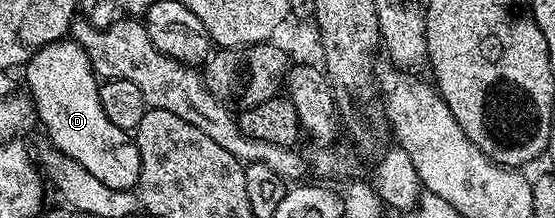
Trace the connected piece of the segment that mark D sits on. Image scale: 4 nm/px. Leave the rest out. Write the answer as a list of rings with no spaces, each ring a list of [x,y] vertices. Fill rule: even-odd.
[[[68,37],[53,41],[34,52],[22,72],[35,116],[42,123],[51,146],[76,160],[107,187],[133,190],[140,173],[139,147],[127,130],[117,127],[104,113],[100,104],[100,81],[86,49]]]

